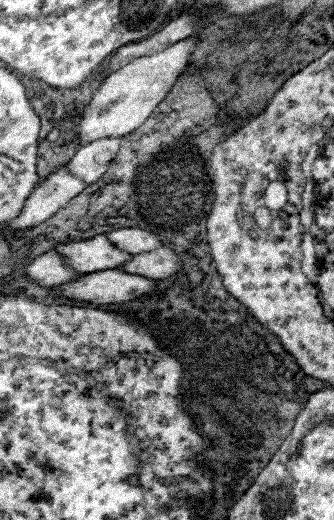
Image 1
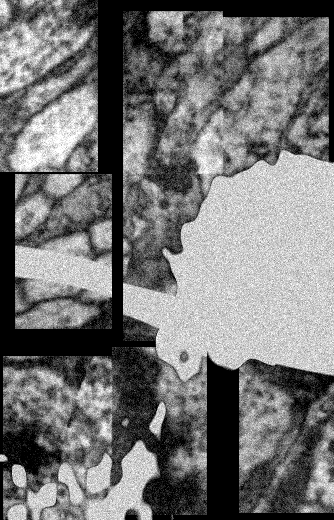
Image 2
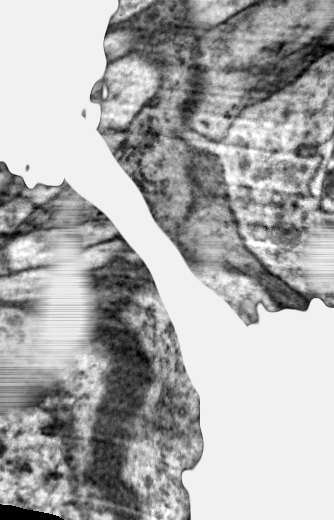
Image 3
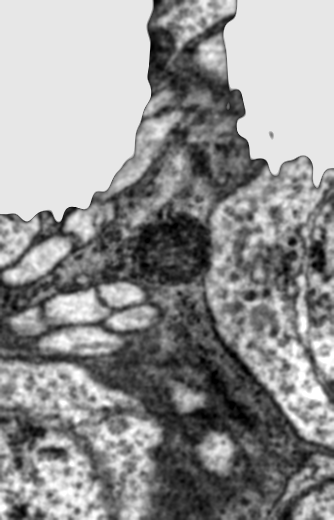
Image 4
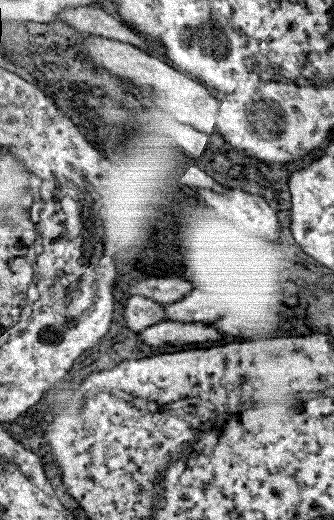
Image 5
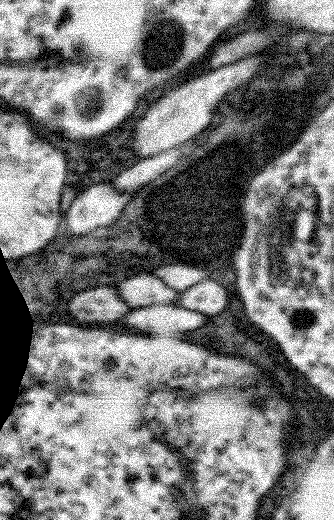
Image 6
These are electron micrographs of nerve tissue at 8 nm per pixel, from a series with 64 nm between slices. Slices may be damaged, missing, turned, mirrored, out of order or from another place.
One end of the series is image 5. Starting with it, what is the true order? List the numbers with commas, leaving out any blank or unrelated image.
5, 6, 1, 4, 2, 3

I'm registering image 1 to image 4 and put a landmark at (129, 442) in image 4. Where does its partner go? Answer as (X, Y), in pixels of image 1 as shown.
(138, 387)

